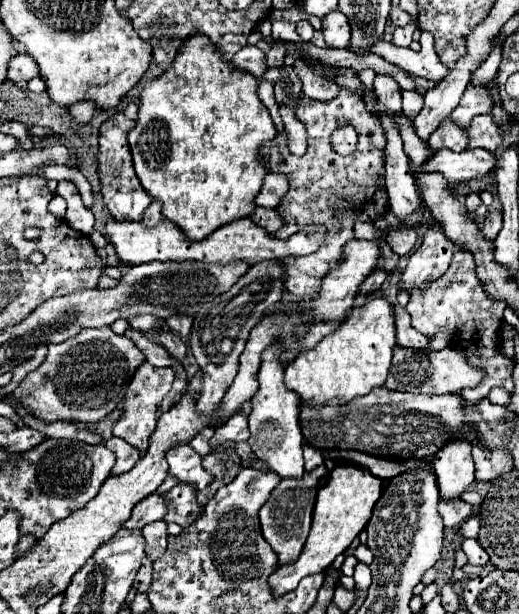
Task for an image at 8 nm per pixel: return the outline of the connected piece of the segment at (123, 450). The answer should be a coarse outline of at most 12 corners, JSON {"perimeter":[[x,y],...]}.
{"perimeter":[[123,438],[105,442],[117,456],[111,474],[123,474],[141,458]]}

